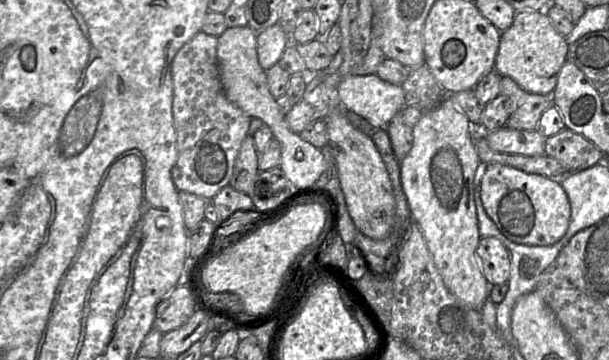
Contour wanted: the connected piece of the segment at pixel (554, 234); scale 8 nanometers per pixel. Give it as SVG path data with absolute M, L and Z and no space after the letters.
M489 164L483 167L480 195L487 215L499 231L516 244L551 246L568 229L571 206L557 178L529 174L508 165Z

